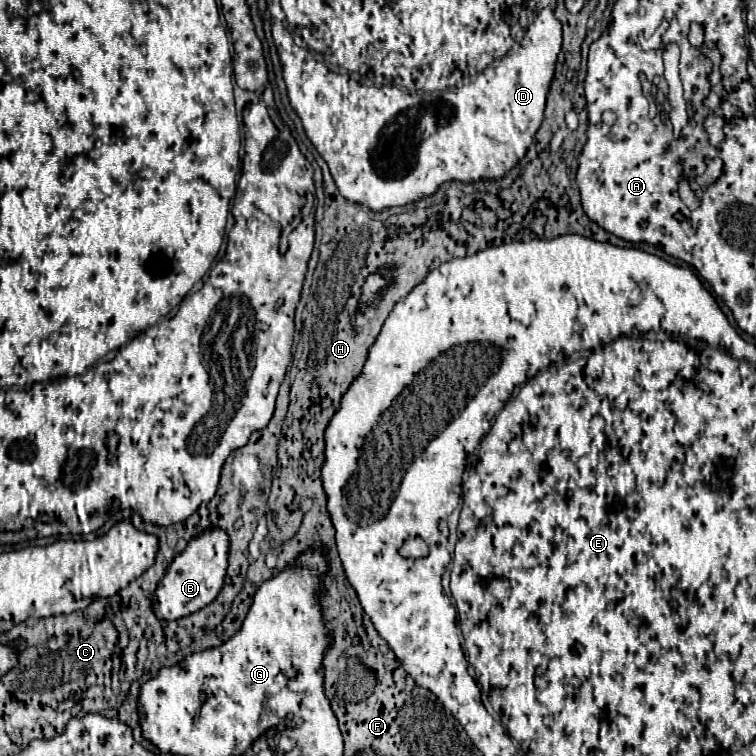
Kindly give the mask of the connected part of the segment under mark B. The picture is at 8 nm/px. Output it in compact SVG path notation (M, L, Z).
M206 529L188 541L186 549L174 559L166 577L160 581L154 593L154 613L158 619L180 619L200 611L212 603L220 593L228 569L228 533L224 529Z

